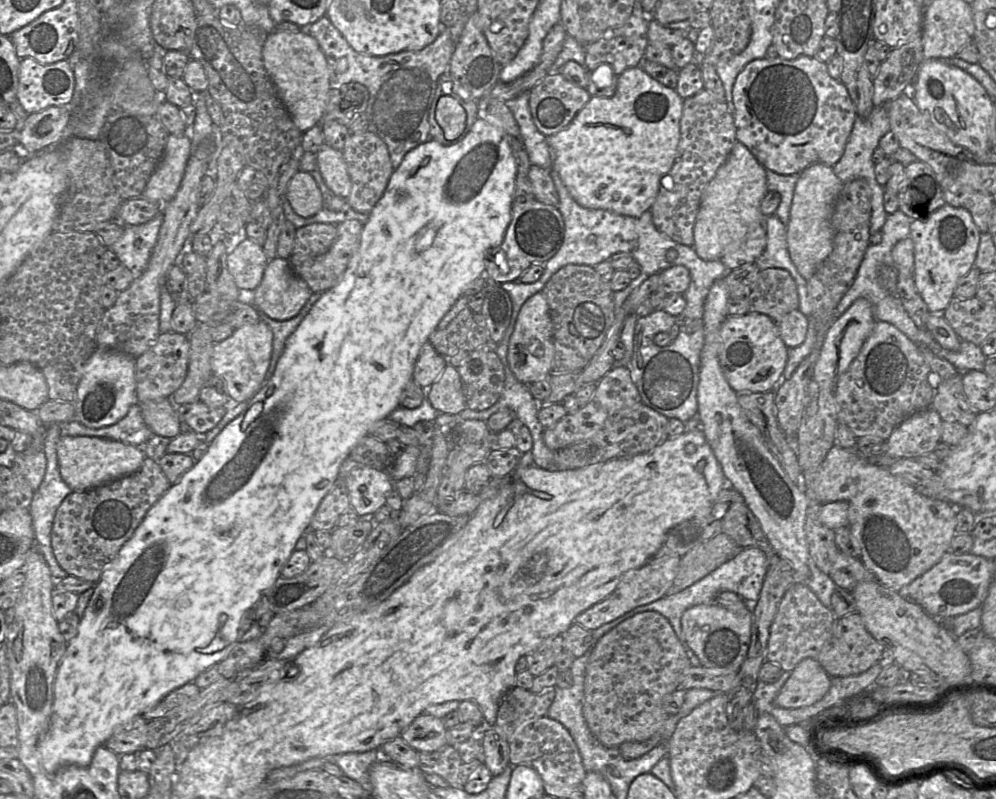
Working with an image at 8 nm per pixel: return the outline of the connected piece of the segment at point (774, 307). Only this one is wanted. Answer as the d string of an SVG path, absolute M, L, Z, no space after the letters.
M779 268L759 272L748 301L749 312L765 314L775 323L799 307L795 281L788 271Z

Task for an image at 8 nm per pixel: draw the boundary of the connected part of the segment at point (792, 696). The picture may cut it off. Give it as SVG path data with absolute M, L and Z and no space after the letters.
M805 658L791 671L775 698L782 708L800 708L820 701L831 687L831 677L816 658Z

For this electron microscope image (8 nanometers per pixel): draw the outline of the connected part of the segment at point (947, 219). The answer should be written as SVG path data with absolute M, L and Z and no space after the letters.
M944 204L925 219L913 219L910 237L914 243L913 279L930 314L944 314L958 282L974 267L980 231L964 208Z

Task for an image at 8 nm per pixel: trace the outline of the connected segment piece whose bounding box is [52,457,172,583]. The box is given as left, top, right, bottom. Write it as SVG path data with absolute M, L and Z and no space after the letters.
M145 457L140 469L130 475L91 490L69 494L59 506L52 528L53 553L67 576L97 583L105 566L171 485L160 464Z

